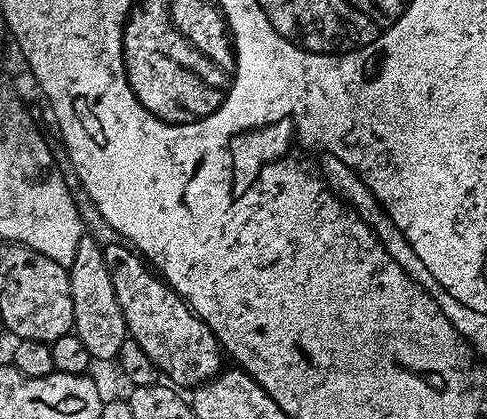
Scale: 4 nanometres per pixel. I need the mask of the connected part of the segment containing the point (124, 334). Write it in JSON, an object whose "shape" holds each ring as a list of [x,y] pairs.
{"shape":[[[84,235],[77,246],[77,258],[73,258],[69,269],[71,277],[71,293],[73,294],[74,335],[85,342],[92,361],[114,361],[119,355],[121,346],[129,338],[127,323],[121,314],[121,306],[117,306],[117,294],[113,290],[113,282],[103,257],[104,245],[98,244],[94,238]]]}

